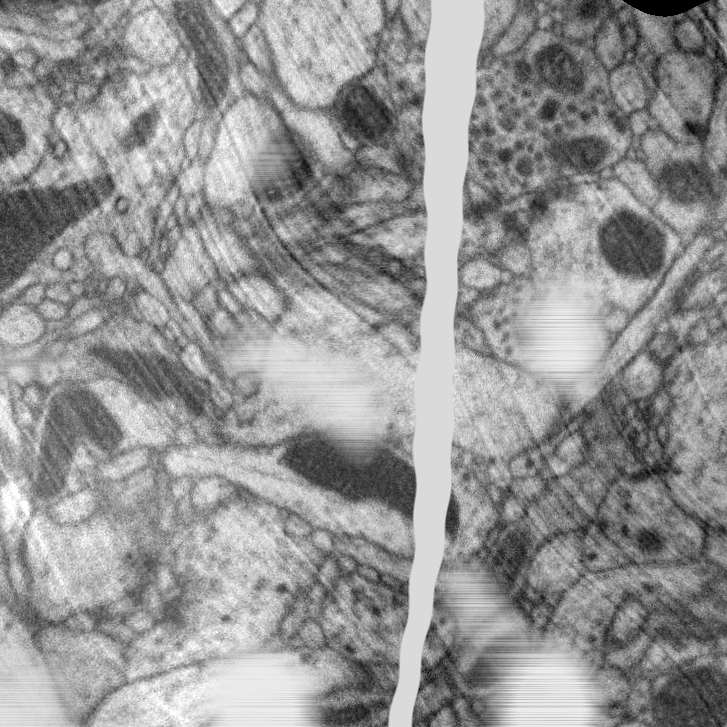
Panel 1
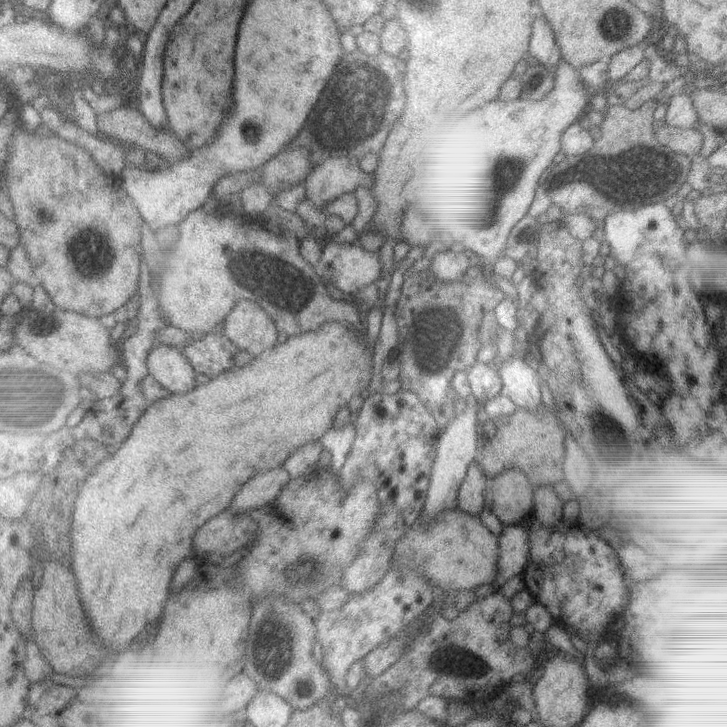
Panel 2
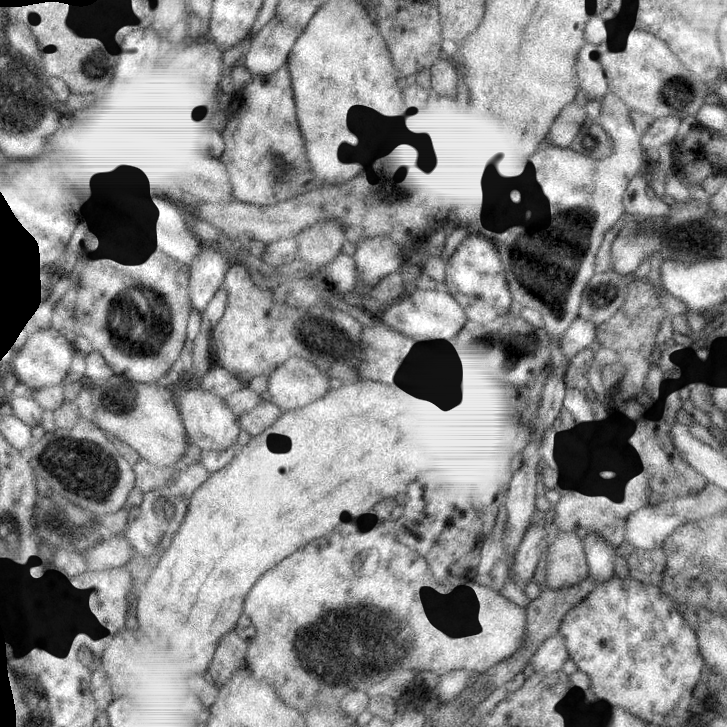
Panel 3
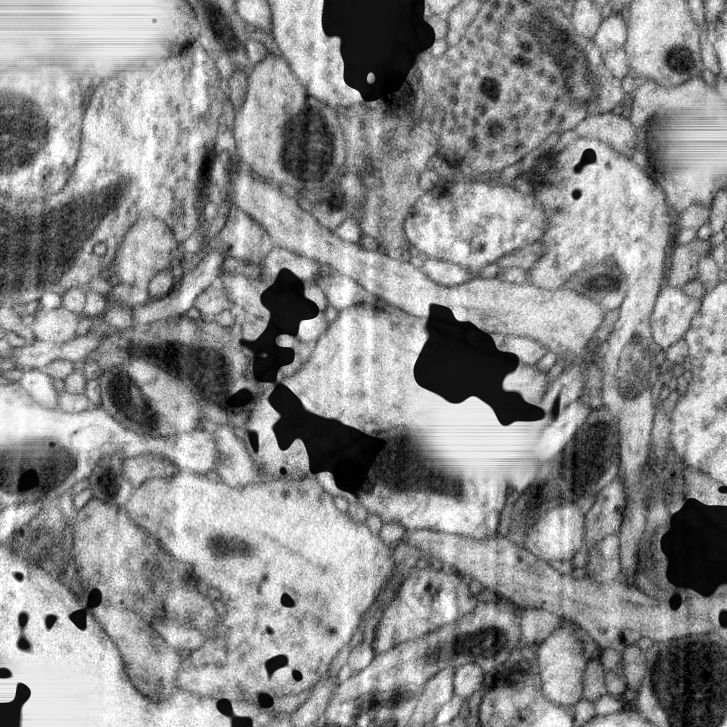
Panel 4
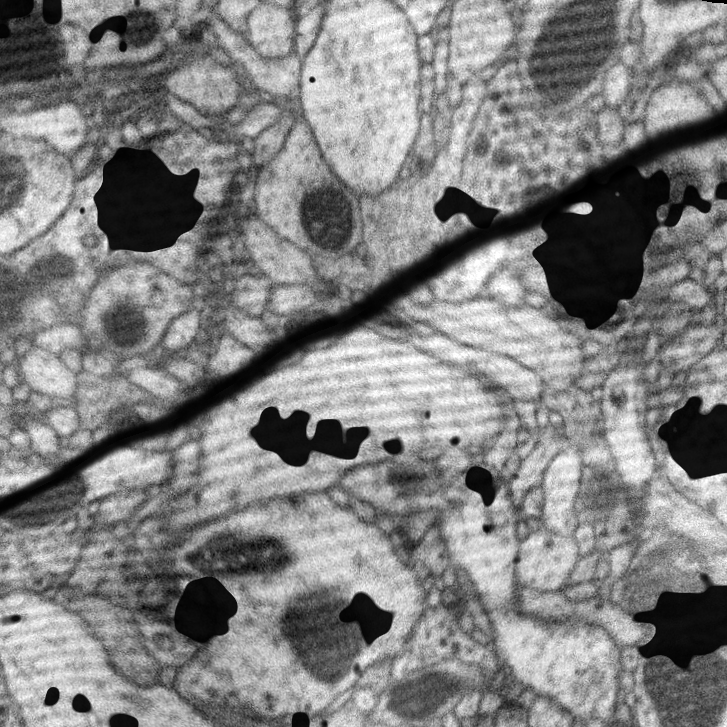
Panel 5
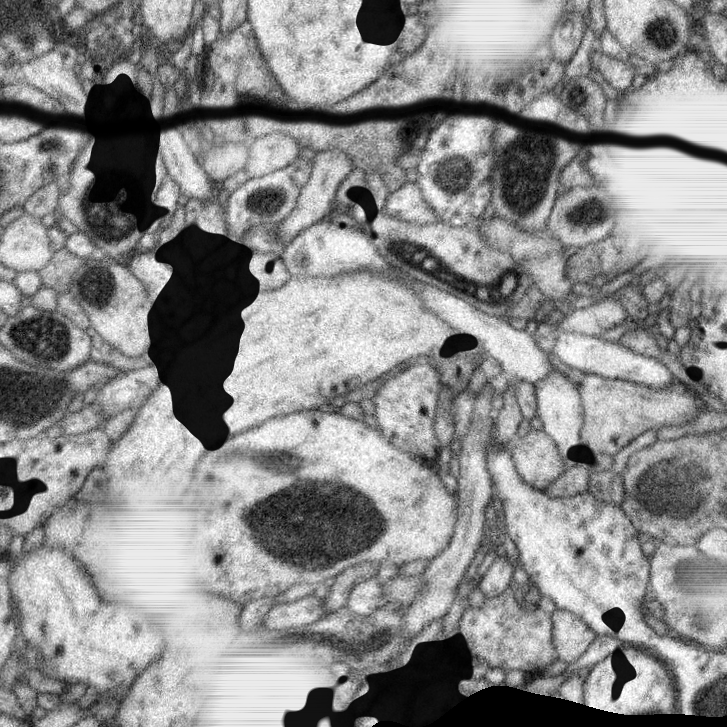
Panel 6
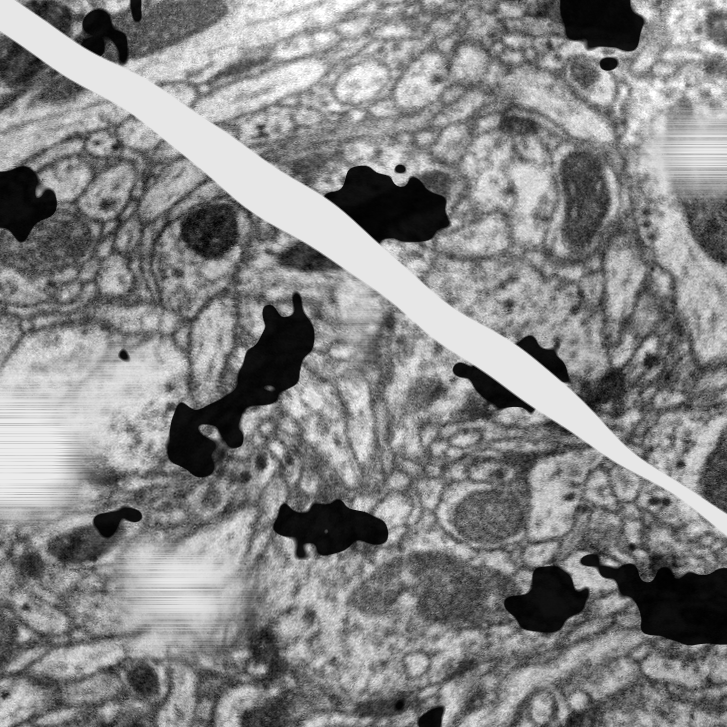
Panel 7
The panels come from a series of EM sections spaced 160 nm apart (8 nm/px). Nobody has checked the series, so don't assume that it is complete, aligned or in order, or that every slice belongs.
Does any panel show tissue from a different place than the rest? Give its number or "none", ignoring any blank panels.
7

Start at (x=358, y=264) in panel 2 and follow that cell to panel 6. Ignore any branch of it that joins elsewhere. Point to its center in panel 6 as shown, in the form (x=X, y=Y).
(x=405, y=203)

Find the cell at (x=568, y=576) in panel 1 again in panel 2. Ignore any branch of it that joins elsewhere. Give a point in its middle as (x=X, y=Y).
(x=512, y=496)

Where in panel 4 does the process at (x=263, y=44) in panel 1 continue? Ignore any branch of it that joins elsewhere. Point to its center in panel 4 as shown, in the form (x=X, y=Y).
(x=254, y=9)

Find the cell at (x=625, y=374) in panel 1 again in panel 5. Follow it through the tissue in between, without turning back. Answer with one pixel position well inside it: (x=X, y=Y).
(x=685, y=351)

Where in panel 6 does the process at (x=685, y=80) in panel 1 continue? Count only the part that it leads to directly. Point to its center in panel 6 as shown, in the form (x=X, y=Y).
(x=645, y=21)

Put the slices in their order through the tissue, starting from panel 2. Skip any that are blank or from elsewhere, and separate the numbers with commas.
2, 3, 6, 5, 4, 1

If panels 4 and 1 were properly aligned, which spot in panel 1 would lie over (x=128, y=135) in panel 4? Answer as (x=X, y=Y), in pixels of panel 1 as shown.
(x=94, y=147)

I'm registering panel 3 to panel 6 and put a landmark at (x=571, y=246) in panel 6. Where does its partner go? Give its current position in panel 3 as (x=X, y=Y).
(x=605, y=319)

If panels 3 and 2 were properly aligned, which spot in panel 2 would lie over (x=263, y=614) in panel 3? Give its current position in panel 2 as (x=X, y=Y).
(x=225, y=547)

